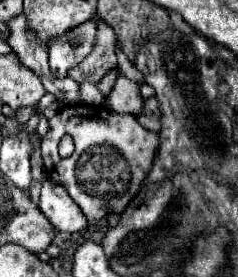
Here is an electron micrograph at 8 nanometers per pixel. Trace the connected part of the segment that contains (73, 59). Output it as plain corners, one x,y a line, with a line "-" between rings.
85,21
65,35
51,39
49,45
49,63
57,77
65,77
71,67
81,63
93,49
93,41
97,39
95,21

